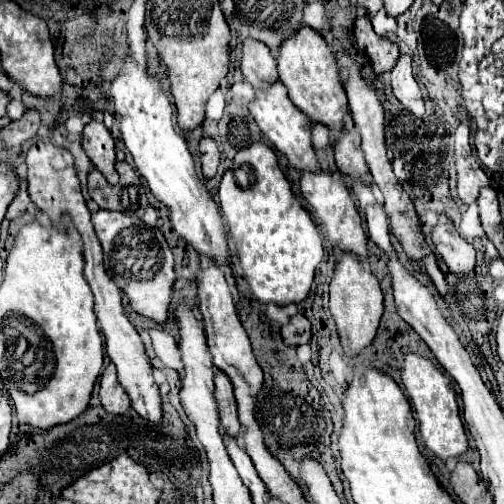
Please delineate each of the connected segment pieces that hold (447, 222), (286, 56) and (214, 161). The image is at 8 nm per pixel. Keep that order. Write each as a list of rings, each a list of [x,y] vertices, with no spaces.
[[[447,215],[439,217],[437,227],[431,233],[431,239],[437,247],[437,253],[443,257],[451,273],[463,275],[475,267],[475,249],[467,243],[455,229],[453,221]]]
[[[303,25],[299,33],[295,33],[295,37],[287,39],[281,45],[277,67],[279,67],[279,81],[287,87],[291,101],[307,117],[311,117],[313,123],[321,123],[329,129],[343,131],[345,115],[349,115],[345,87],[337,77],[337,61],[317,31],[313,31],[309,25]]]
[[[211,137],[201,139],[201,171],[207,179],[215,177],[219,165],[219,149]]]

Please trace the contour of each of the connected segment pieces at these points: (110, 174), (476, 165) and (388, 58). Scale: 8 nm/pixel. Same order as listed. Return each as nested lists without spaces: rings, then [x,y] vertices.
[[[87,123],[83,129],[81,145],[89,155],[91,163],[105,175],[105,179],[115,185],[119,179],[115,173],[115,143],[109,129],[103,123]]]
[[[459,125],[455,133],[455,161],[457,161],[457,193],[463,203],[471,205],[479,199],[479,189],[489,187],[491,181],[481,169],[481,163],[471,147],[471,131],[467,125]]]
[[[359,17],[355,21],[355,27],[353,27],[353,35],[355,35],[355,41],[359,45],[359,49],[367,55],[375,75],[381,75],[385,71],[391,71],[399,59],[399,47],[385,39],[385,37],[379,37],[373,27],[371,27],[371,21],[367,17]]]

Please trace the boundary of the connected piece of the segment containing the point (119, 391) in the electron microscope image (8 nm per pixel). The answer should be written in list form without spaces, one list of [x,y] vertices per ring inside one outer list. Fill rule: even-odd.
[[[107,365],[101,381],[99,381],[99,399],[101,405],[107,413],[111,415],[123,415],[129,411],[131,401],[127,397],[127,393],[123,391],[123,387],[117,381],[117,373],[115,373],[115,365]]]

